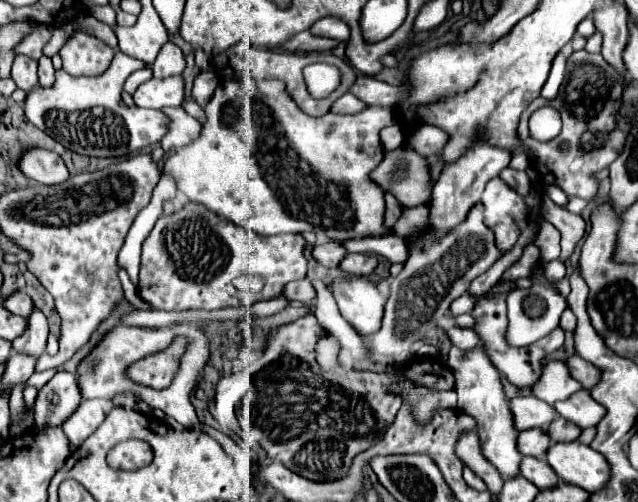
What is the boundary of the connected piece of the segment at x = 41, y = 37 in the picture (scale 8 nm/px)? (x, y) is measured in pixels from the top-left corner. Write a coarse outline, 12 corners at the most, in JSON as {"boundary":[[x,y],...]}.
{"boundary":[[35,26],[17,44],[17,56],[39,60],[51,38],[51,26]]}

